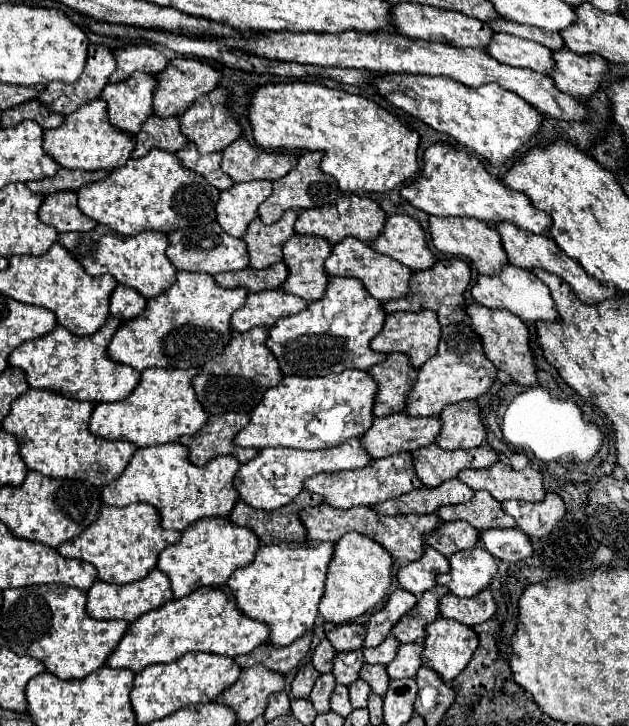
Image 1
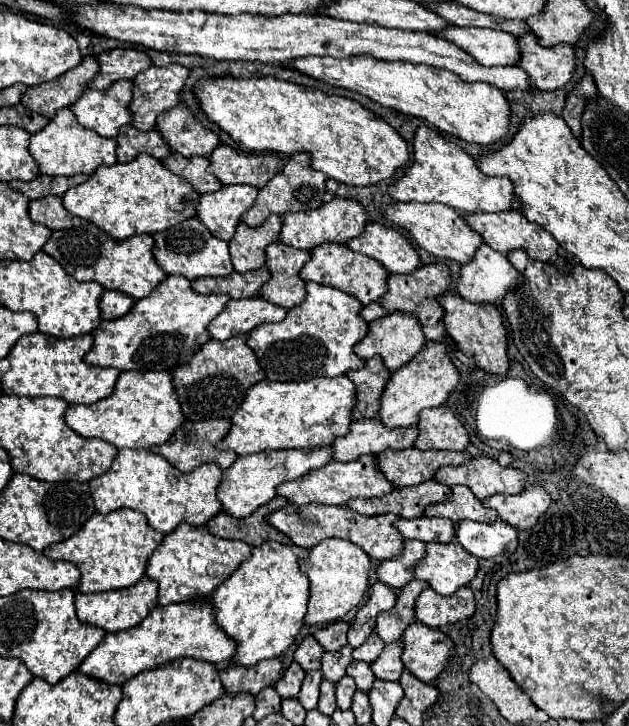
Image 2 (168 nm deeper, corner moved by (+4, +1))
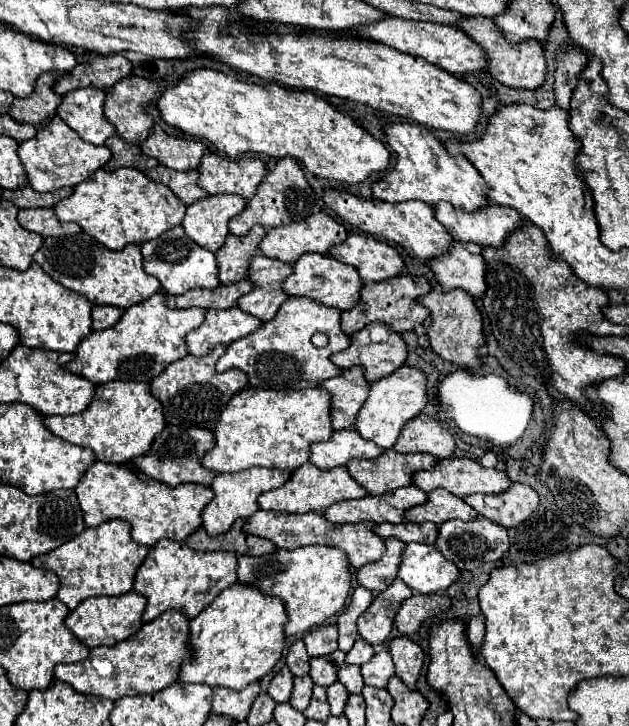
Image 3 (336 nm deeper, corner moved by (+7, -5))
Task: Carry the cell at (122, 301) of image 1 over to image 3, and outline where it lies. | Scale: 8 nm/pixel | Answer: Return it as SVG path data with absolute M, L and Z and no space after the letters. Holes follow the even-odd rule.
M94 306L92 308L92 330L104 330L114 326L124 310L118 306Z

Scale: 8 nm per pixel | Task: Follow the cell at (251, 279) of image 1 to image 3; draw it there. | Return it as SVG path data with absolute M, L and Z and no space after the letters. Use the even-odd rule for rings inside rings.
M244 278L240 282L228 284L228 286L218 286L214 290L206 290L206 288L192 288L180 296L170 296L166 302L170 308L192 308L192 306L200 306L200 308L232 308L238 304L238 298L242 298L244 294L248 294L254 288L254 284Z

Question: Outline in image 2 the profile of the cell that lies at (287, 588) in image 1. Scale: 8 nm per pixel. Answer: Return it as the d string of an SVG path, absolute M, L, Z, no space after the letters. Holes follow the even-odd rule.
M267 542L261 546L255 546L251 550L251 556L211 594L211 604L213 604L213 618L217 626L231 638L235 640L237 648L231 658L233 664L251 668L261 660L269 658L279 658L293 642L295 636L299 634L303 626L303 616L307 610L307 576L299 572L299 558L307 554L305 548L299 546L285 546L285 544L275 544Z

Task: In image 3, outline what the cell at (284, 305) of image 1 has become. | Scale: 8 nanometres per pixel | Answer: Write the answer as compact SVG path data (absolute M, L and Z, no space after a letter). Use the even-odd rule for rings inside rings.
M208 310L206 320L186 336L188 352L194 356L208 354L216 344L230 344L238 338L244 338L250 332L256 332L264 322L256 316L240 310Z

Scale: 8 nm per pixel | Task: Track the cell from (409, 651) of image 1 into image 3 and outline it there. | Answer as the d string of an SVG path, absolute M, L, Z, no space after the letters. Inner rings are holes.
M386 648L378 650L372 656L372 660L362 666L362 676L364 676L364 682L368 686L386 688L388 678L394 676L394 662L392 662L392 656L388 654Z

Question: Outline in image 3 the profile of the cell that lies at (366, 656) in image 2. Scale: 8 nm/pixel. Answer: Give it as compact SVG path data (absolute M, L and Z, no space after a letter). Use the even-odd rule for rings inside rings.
M360 638L360 640L356 640L354 648L346 654L346 662L348 662L348 664L362 666L362 664L366 664L374 654L376 654L376 648L374 648L372 644L368 644L368 642L364 642L364 640Z

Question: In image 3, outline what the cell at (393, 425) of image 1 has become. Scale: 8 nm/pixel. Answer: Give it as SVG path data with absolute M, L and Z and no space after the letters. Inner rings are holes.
M338 430L332 434L328 442L312 444L310 462L316 464L320 470L330 470L336 466L344 466L348 460L354 458L376 458L384 454L384 448L374 446L366 438L360 438L356 430Z

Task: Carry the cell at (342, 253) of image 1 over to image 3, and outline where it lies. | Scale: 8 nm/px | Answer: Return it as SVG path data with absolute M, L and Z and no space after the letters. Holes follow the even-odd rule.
M308 252L300 256L298 262L294 262L294 274L286 278L284 290L290 296L308 296L326 306L332 306L338 310L350 310L360 300L362 282L354 266L344 266L342 262L334 262L334 258L328 258L326 254Z

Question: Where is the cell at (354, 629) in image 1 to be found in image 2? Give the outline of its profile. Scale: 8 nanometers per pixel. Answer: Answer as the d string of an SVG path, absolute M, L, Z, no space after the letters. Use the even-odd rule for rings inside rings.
M333 622L325 628L319 628L313 636L325 650L335 652L347 644L347 628L349 628L347 622Z

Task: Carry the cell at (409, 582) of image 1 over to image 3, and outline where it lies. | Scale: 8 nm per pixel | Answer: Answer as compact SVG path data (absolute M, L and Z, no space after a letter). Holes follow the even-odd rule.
M388 538L386 540L386 554L378 562L366 564L358 570L358 574L356 574L358 584L368 588L374 594L378 594L380 590L386 590L390 586L390 582L396 580L404 546L406 544L400 542L398 538Z

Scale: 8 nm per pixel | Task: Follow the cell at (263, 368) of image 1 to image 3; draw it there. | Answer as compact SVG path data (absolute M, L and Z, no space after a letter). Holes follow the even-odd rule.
M216 346L206 356L184 356L178 362L172 362L160 376L152 380L150 390L162 402L168 424L214 430L214 424L218 422L224 406L228 406L230 398L248 386L248 376L240 370L216 372L216 360L224 354L224 350L226 346Z

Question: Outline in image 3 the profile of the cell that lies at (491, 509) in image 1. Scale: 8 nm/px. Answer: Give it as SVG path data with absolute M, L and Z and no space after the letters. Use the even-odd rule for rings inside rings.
M438 488L428 494L428 502L414 506L412 510L404 512L404 518L408 522L434 522L434 524L444 524L448 520L476 520L480 518L476 510L472 510L462 498L454 496L452 492Z

